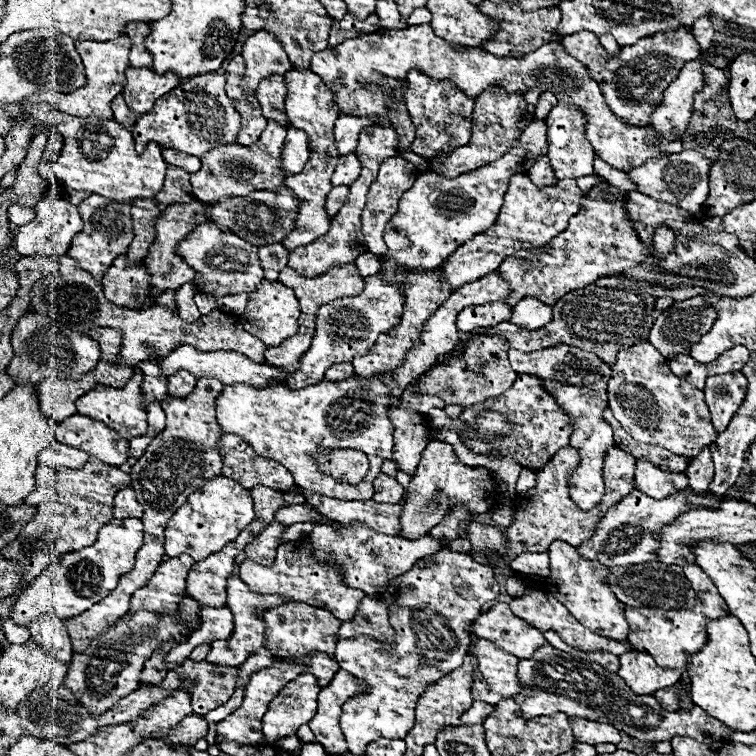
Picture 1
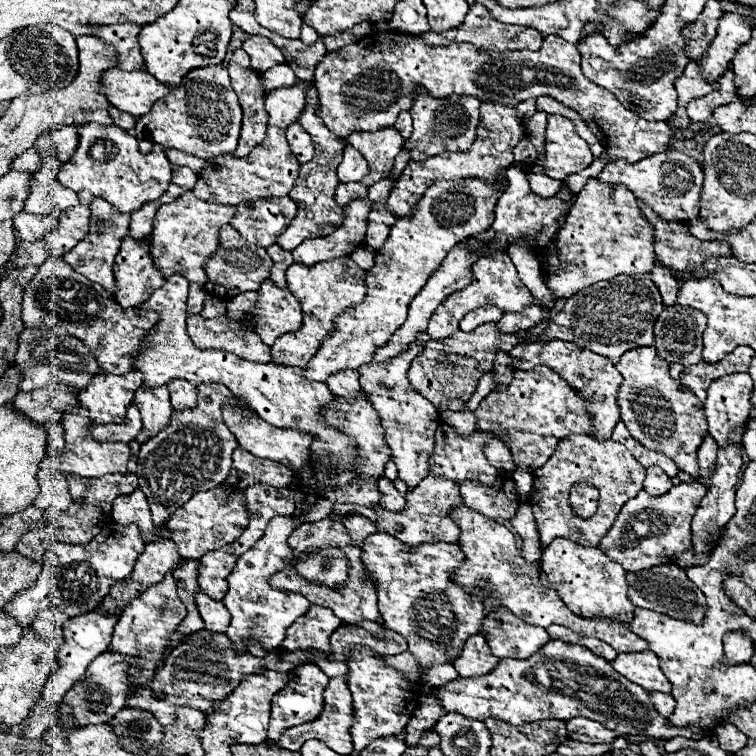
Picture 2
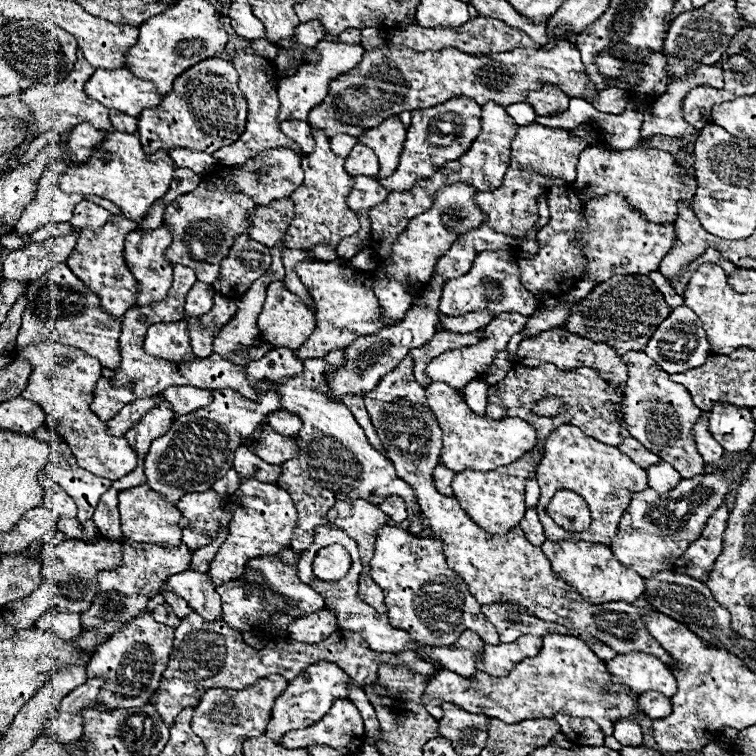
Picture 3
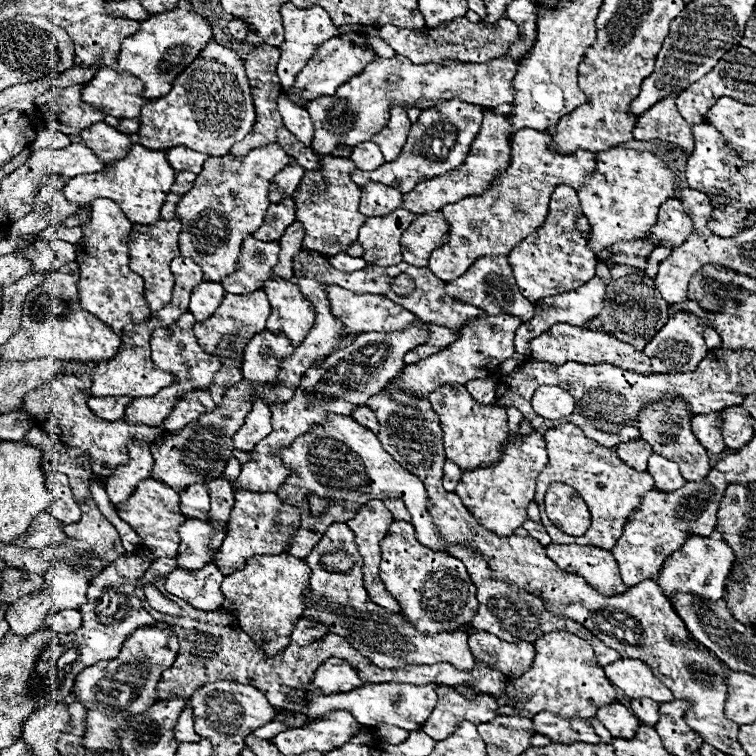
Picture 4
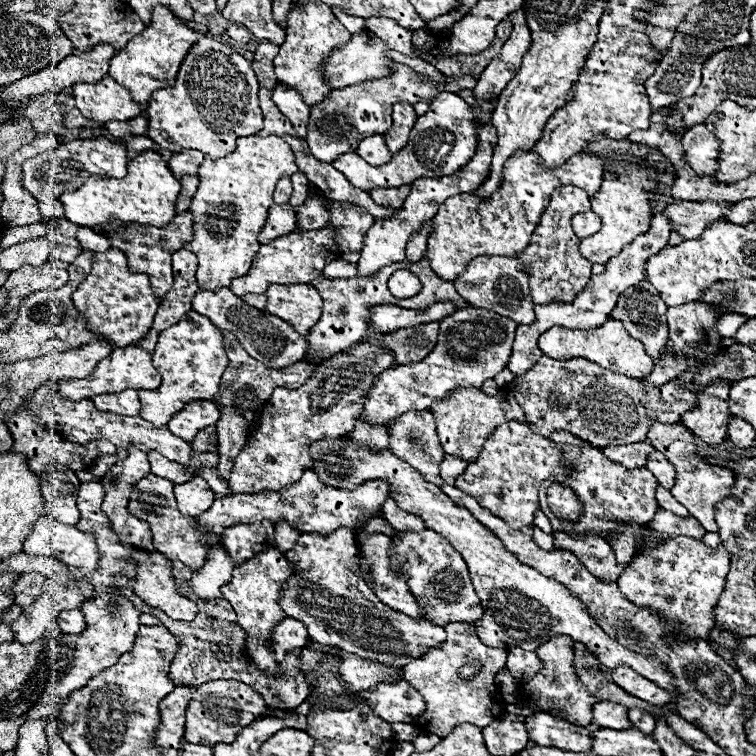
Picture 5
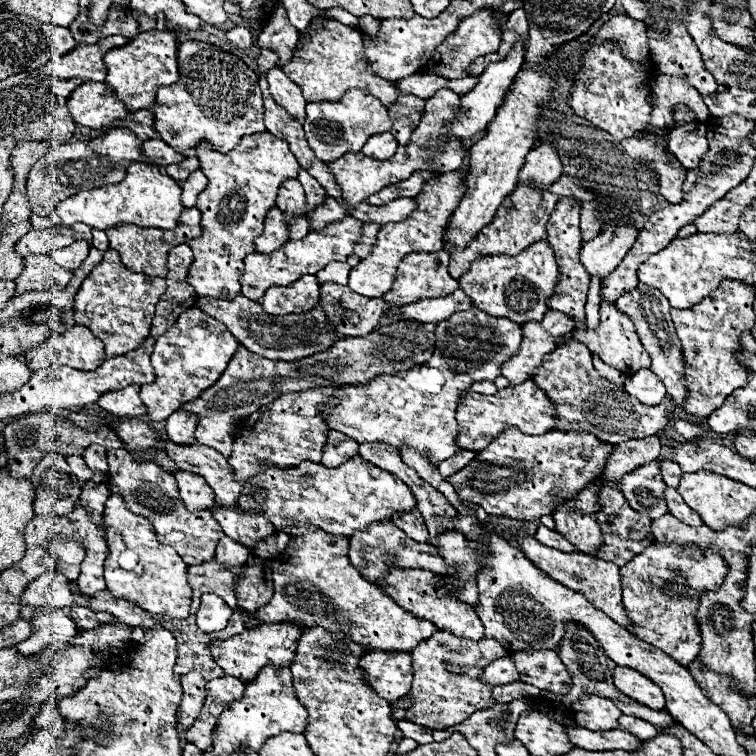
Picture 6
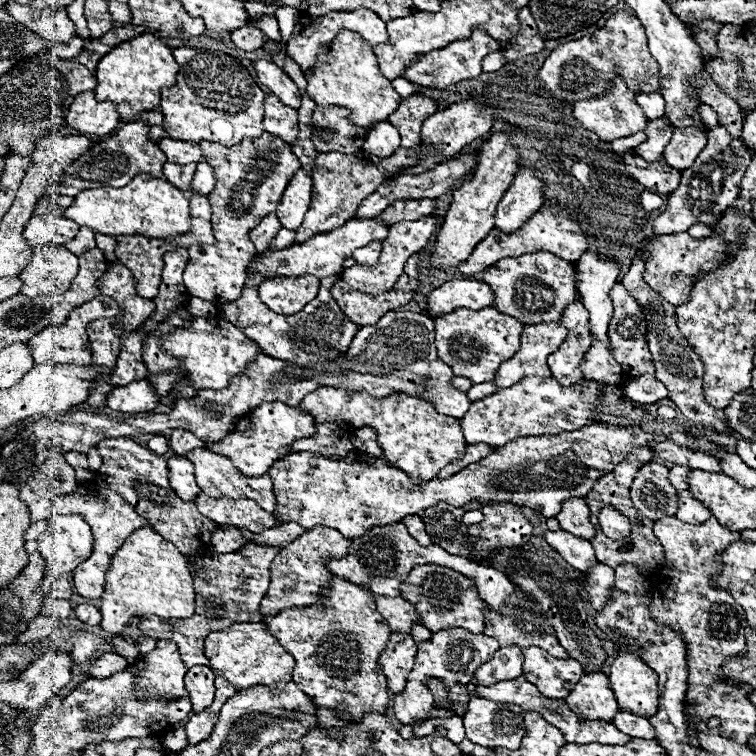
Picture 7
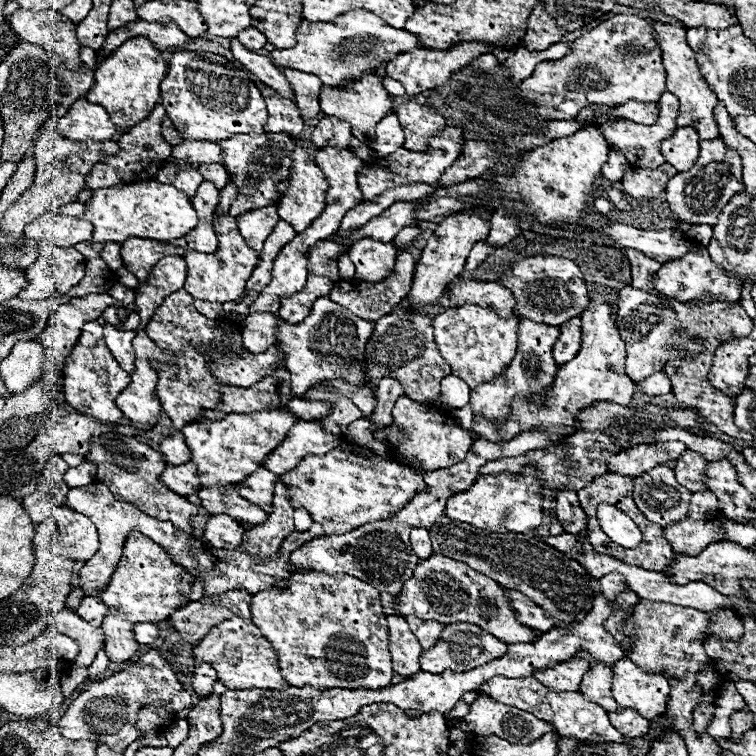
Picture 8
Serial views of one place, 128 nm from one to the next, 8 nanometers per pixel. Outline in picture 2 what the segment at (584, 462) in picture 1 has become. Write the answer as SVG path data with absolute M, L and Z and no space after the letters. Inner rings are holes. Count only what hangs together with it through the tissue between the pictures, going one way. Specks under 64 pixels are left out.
M566 340L518 344L508 354L514 360L514 368L534 368L538 364L546 364L548 368L554 368L564 380L568 380L588 400L588 412L590 412L592 424L596 428L596 438L598 440L610 438L614 424L620 422L616 392L622 384L622 374L614 368L614 364L606 356L594 354L588 348L580 348L574 342L566 342ZM576 484L570 490L570 502L574 504L574 514L578 518L590 518L598 506L598 490L590 484Z

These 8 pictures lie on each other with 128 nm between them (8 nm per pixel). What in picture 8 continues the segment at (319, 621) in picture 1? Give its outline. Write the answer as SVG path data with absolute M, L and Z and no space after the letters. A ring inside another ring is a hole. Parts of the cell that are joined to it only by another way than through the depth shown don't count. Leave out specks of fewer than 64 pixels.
M238 616L224 620L222 624L214 626L192 650L186 664L186 670L178 672L178 676L188 678L192 674L192 668L198 664L214 664L218 678L226 684L230 690L244 690L244 688L270 688L270 690L282 690L288 686L288 682L280 674L276 652L272 650L270 642L260 634L260 630L252 624L252 620L242 620Z

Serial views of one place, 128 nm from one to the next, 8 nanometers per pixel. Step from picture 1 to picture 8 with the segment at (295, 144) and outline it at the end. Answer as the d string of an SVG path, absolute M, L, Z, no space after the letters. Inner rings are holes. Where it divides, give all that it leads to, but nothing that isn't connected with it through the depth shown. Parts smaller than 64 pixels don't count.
M236 38L230 42L230 50L232 50L234 58L236 58L240 64L244 64L246 70L250 70L252 74L256 74L258 80L262 80L266 86L274 88L274 90L280 92L282 96L294 100L294 92L292 92L290 84L288 84L286 76L274 66L274 62L272 62L270 58L260 56L260 54L256 54L256 52L250 52L246 46L238 44Z

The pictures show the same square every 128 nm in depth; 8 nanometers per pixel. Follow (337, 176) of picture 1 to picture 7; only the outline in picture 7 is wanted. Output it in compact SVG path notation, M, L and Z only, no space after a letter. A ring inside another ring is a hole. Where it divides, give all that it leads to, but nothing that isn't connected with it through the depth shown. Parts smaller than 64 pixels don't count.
M388 120L378 122L366 136L364 146L366 152L378 156L378 158L386 158L390 154L394 154L400 148L400 134L394 126L388 124Z

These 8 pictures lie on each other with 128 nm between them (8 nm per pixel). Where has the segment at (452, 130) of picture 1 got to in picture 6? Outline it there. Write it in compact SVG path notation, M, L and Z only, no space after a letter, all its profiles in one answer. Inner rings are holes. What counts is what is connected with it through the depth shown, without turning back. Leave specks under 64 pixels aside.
M442 88L432 98L426 100L426 110L422 114L422 120L420 120L418 128L412 132L410 144L400 146L390 160L374 160L374 158L362 156L358 152L358 154L346 154L346 156L340 156L334 162L328 162L328 168L334 176L334 182L338 184L338 188L342 192L344 204L338 202L336 198L332 198L332 196L328 196L320 208L316 208L312 214L306 216L310 228L312 230L322 230L332 222L340 222L340 220L348 218L350 214L346 210L354 210L370 194L376 194L378 190L382 190L390 184L406 180L416 170L434 170L434 172L440 172L440 174L458 170L458 166L462 166L466 150L464 150L462 140L452 138L450 132L448 132L448 122L454 118L458 108L460 108L460 96L452 90L448 90L448 88Z

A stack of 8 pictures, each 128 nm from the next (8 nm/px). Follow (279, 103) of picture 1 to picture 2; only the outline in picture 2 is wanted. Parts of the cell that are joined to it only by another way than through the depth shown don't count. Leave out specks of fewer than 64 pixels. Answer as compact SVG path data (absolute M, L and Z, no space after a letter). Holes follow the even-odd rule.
M278 64L262 74L262 82L264 82L266 92L270 92L270 90L276 90L282 86L292 86L298 82L298 78L294 76L294 72L288 64Z

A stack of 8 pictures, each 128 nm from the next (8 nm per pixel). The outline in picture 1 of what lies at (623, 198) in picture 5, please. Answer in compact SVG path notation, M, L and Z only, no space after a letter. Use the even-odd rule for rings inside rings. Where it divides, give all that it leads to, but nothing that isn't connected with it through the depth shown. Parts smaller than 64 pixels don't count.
M684 150L680 154L668 154L662 158L652 158L646 164L628 170L628 178L638 186L638 190L646 196L652 196L656 200L662 200L666 204L678 206L692 216L700 214L702 202L706 200L708 192L708 172L710 172L712 160L704 158L696 150Z

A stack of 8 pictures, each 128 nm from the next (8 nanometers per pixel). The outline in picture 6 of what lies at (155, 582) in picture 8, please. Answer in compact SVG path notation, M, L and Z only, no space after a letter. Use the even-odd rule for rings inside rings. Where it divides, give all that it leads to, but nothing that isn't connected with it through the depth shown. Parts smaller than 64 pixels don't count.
M112 494L106 502L104 520L106 528L110 530L110 554L104 562L104 578L108 592L114 598L124 598L126 602L132 602L158 616L170 616L178 620L190 616L192 588L188 584L188 564L174 552L174 548L160 544L156 540L154 526L146 522L142 516L130 512L124 506L122 498L116 494Z

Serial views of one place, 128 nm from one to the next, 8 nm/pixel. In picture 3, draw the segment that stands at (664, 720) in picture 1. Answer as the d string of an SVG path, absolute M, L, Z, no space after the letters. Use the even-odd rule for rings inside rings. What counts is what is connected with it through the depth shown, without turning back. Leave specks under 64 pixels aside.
M546 634L546 636L542 636L542 650L538 652L538 656L534 656L534 658L524 658L520 664L516 664L516 668L508 674L508 676L490 676L490 674L486 674L486 672L478 672L472 680L470 678L462 678L462 676L458 676L458 674L454 674L454 672L450 672L450 670L440 670L430 682L428 682L428 686L426 686L426 690L424 690L424 694L422 694L422 704L424 704L424 708L438 720L440 716L442 716L442 702L452 702L452 704L458 704L460 708L464 708L466 712L472 712L472 714L486 714L486 716L490 716L490 718L498 718L498 720L504 720L506 724L516 724L516 722L520 722L520 720L536 720L536 718L550 718L550 716L554 716L554 714L568 714L568 716L578 716L578 718L590 718L590 720L600 720L602 716L604 718L608 718L608 720L612 720L612 722L616 722L616 720L620 720L620 718L636 718L636 714L640 714L640 708L638 708L638 702L636 702L636 698L638 698L638 694L634 694L634 692L630 692L628 688L624 688L624 684L618 684L618 682L614 682L612 680L612 676L608 674L608 670L606 670L606 664L582 642L582 640L578 640L576 636L562 636L562 634Z

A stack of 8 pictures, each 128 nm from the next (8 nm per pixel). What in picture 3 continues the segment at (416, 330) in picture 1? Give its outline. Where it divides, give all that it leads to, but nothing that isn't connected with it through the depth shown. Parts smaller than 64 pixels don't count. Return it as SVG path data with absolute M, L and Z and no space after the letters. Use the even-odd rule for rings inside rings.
M406 356L394 372L388 372L380 380L378 388L368 392L364 400L378 438L384 444L384 450L390 456L392 464L396 466L398 476L414 488L420 510L428 518L434 538L444 542L448 566L460 574L460 578L468 584L472 596L480 604L514 602L528 608L530 614L540 616L546 622L558 622L562 626L568 624L574 630L586 630L604 644L610 644L610 648L614 648L618 654L646 652L650 656L658 656L658 660L662 660L668 668L674 664L674 658L650 636L650 632L646 632L642 616L646 616L646 612L656 612L648 602L648 596L640 596L632 604L592 604L578 592L574 592L574 588L570 588L564 580L558 580L542 548L530 544L524 536L518 536L514 532L508 532L504 536L484 532L460 508L456 498L446 498L436 490L432 472L440 464L442 430L436 422L436 416L428 408L424 388L414 380L410 356Z

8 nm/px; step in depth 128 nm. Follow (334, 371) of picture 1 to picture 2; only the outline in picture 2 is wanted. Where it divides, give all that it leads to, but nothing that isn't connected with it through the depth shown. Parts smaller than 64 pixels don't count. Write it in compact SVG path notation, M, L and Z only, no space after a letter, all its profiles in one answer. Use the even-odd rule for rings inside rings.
M342 370L330 376L330 382L326 382L328 388L332 390L334 396L344 398L344 400L356 400L362 396L360 384L358 384L358 372L356 370Z

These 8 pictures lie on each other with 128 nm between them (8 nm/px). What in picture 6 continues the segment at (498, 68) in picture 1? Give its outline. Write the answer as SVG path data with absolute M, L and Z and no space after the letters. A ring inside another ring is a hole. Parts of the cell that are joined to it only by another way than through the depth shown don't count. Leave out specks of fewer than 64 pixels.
M352 88L336 104L332 104L332 102L308 102L304 130L306 130L306 140L308 140L310 148L314 150L314 154L322 162L332 162L346 152L360 152L372 134L388 132L390 120L388 120L386 106L382 106L366 90Z

